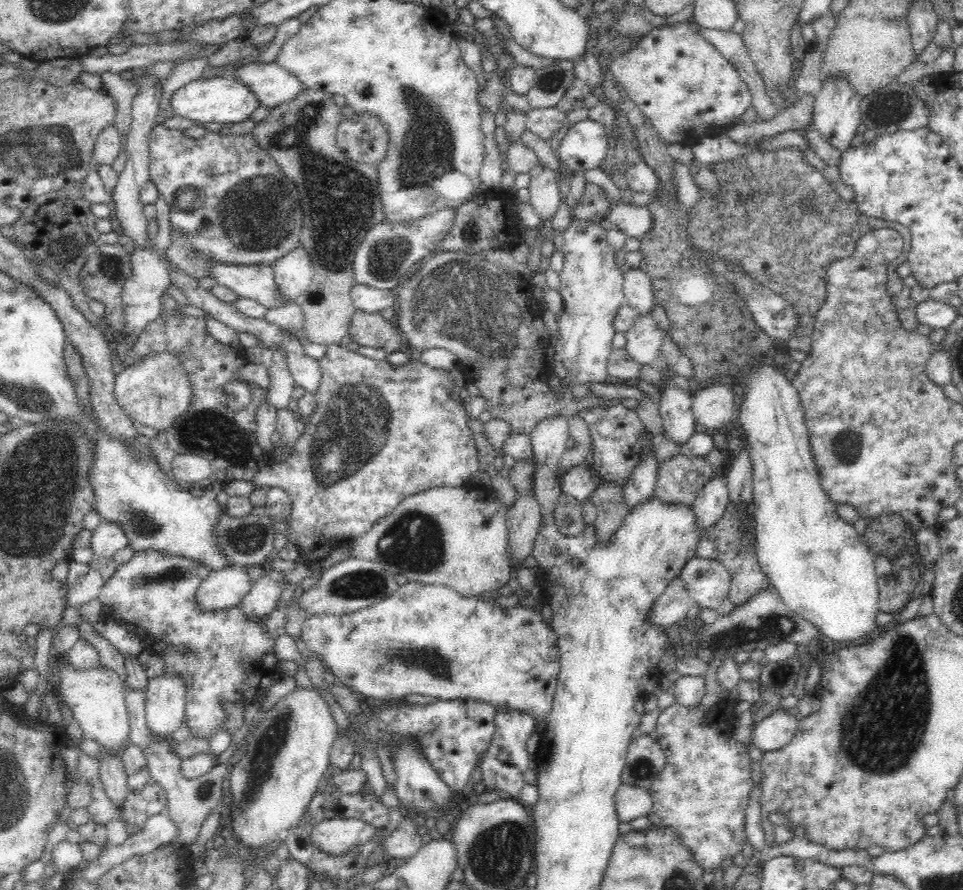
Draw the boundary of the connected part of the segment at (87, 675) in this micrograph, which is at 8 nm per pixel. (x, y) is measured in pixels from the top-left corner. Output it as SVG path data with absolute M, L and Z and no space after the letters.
M65 655L58 659L58 663L59 694L71 709L84 736L96 741L101 746L101 750L106 753L117 754L117 750L122 747L126 748L131 728L129 727L123 680L120 675L115 670L102 666L84 670L74 669L67 664Z

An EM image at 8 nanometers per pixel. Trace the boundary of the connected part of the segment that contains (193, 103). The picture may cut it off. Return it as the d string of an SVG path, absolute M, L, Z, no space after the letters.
M216 75L184 84L170 96L170 105L174 115L187 118L192 124L205 126L210 122L223 124L245 121L258 108L259 100L240 80L232 76Z

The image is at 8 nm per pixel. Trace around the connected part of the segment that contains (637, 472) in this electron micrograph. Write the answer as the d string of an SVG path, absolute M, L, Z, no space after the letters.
M645 431L639 437L639 444L643 446L643 458L636 462L634 470L630 472L623 487L623 500L627 504L629 510L634 506L646 502L646 498L655 496L654 488L656 482L656 468L658 461L656 460L656 450L659 445L659 440L656 440L654 434Z

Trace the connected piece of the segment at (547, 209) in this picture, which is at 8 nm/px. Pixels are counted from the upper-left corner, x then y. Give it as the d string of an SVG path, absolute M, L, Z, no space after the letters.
M536 165L529 170L528 175L530 175L530 182L527 186L530 193L528 202L542 219L550 219L562 202L557 173L550 167Z

